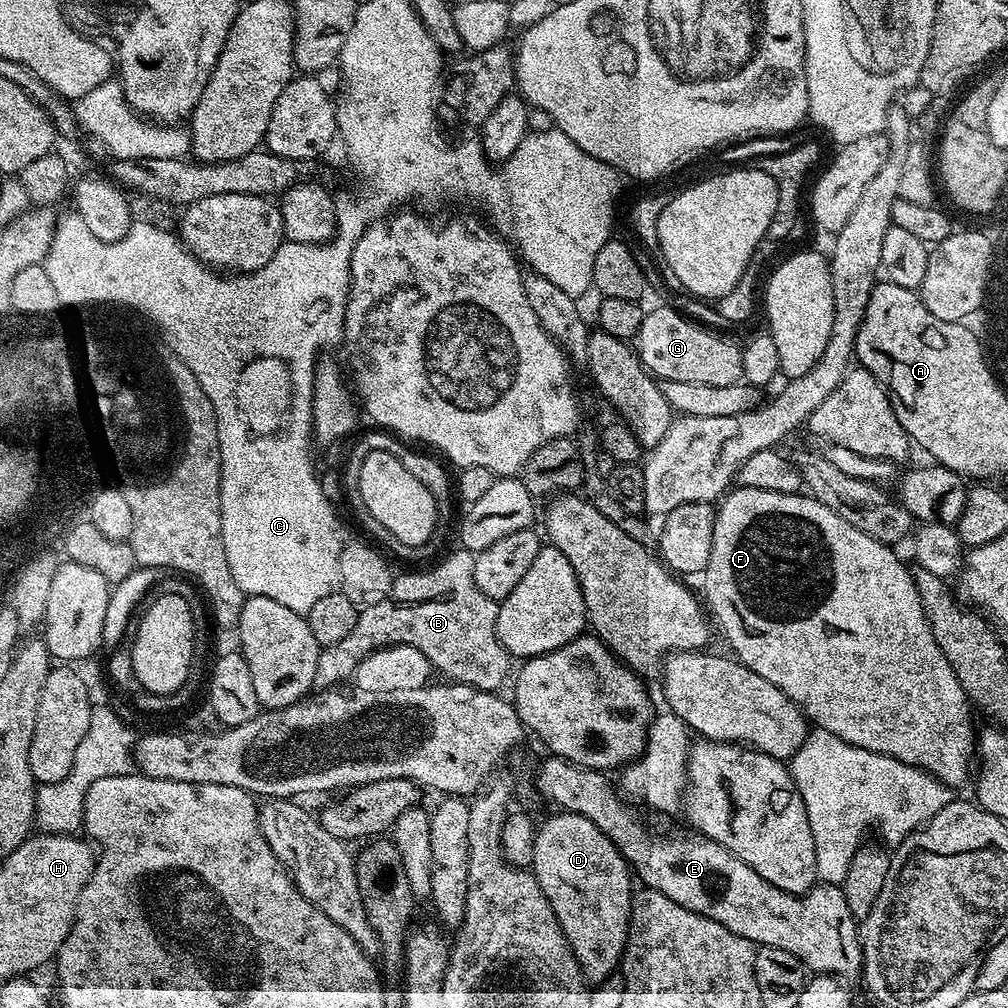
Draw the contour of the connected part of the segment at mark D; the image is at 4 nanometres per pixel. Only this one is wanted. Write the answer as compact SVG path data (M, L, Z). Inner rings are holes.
M563 810L555 813L544 825L540 824L535 829L534 854L530 865L530 871L536 877L542 894L550 902L558 922L562 926L564 936L572 947L576 960L584 972L584 979L589 985L595 986L608 979L619 969L620 962L624 958L624 947L628 941L628 923L632 913L632 898L634 887L634 876L624 856L610 842L590 818L582 818L582 814L565 812Z

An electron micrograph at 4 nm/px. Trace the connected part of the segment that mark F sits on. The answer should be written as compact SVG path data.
M733 487L731 491L727 493L719 501L716 508L716 521L714 522L714 542L710 546L710 562L704 568L702 573L702 579L704 579L704 596L706 601L706 608L709 613L714 617L714 624L724 631L724 636L728 639L728 644L732 647L731 655L741 663L745 664L755 674L758 674L761 678L766 678L767 681L772 682L774 686L778 686L778 689L782 690L786 694L787 698L790 698L800 707L806 717L815 727L822 730L830 730L830 734L834 734L838 738L842 738L842 742L847 744L853 744L859 748L865 748L870 750L874 754L886 754L890 758L898 758L898 762L906 762L910 766L915 768L921 768L924 772L929 772L931 776L940 780L942 783L947 784L952 790L958 790L964 783L969 780L974 772L974 761L978 756L978 732L977 729L972 729L972 712L970 707L970 701L967 694L962 690L962 686L958 682L958 678L954 674L954 670L950 666L950 662L946 662L946 654L942 654L942 650L938 646L938 642L934 638L934 634L930 630L930 622L926 618L926 614L922 610L922 598L918 594L916 589L916 583L912 577L910 568L900 561L900 556L896 553L895 547L883 544L878 538L872 537L870 534L863 533L857 526L852 526L845 519L841 518L830 510L828 506L824 506L822 502L813 500L808 494L792 495L790 493L772 493L770 490L762 489L750 489L744 487Z

